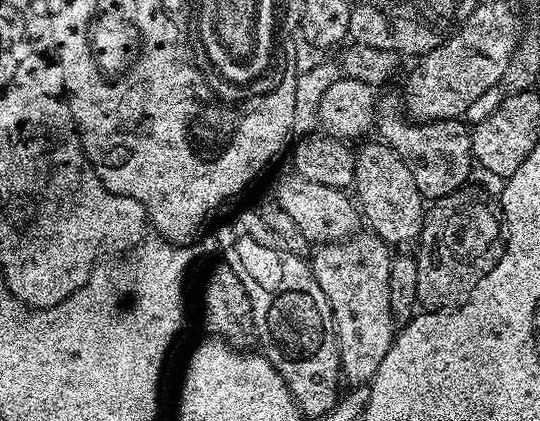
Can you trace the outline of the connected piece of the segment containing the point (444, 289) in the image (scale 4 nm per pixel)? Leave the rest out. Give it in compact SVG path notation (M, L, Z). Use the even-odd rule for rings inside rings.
M462 187L451 195L436 198L428 206L425 222L421 224L419 248L415 258L420 281L417 304L422 310L460 309L501 258L502 218L495 205L493 210L492 203L479 190L469 188Z

